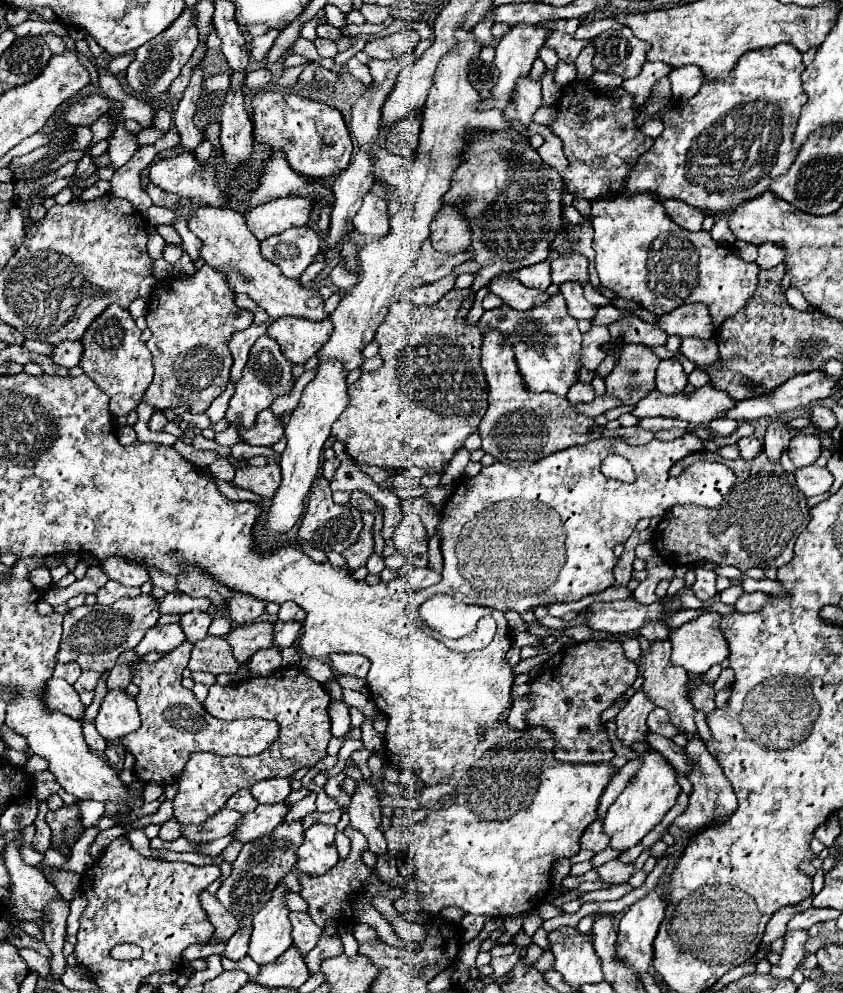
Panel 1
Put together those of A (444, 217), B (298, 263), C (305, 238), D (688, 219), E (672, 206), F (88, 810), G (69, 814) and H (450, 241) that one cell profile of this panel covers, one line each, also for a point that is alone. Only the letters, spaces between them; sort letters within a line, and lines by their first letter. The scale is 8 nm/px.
A H
B C
D E
F
G

